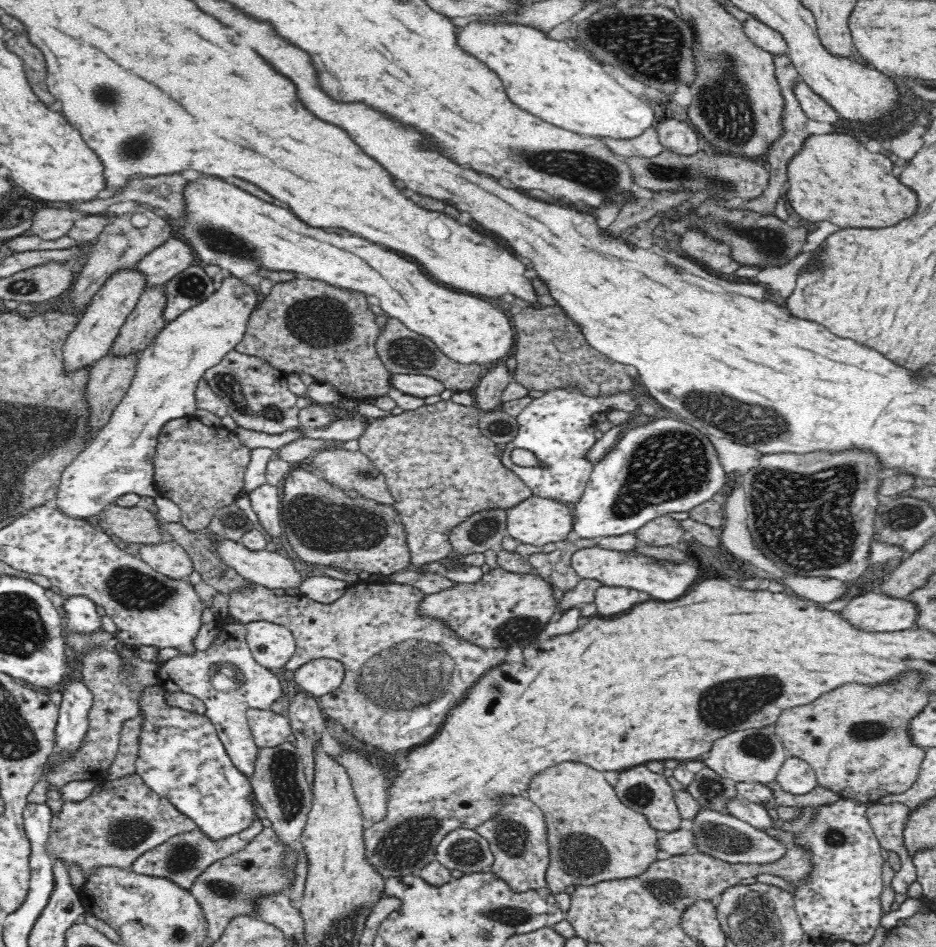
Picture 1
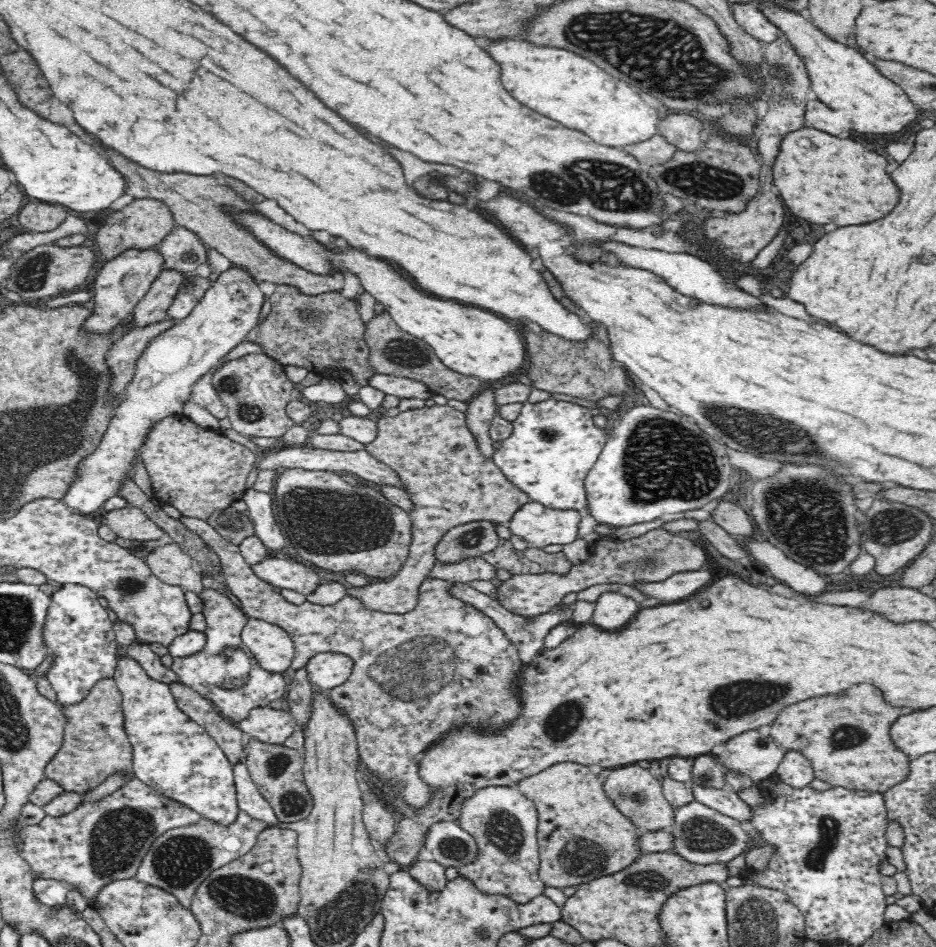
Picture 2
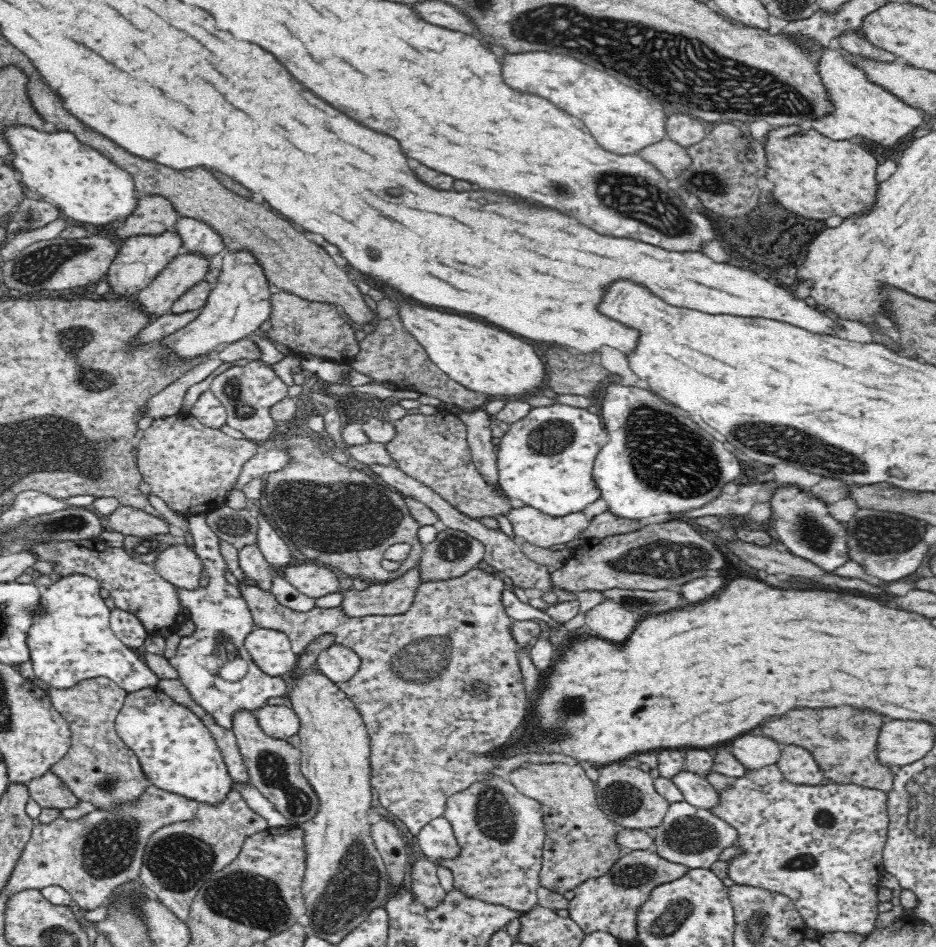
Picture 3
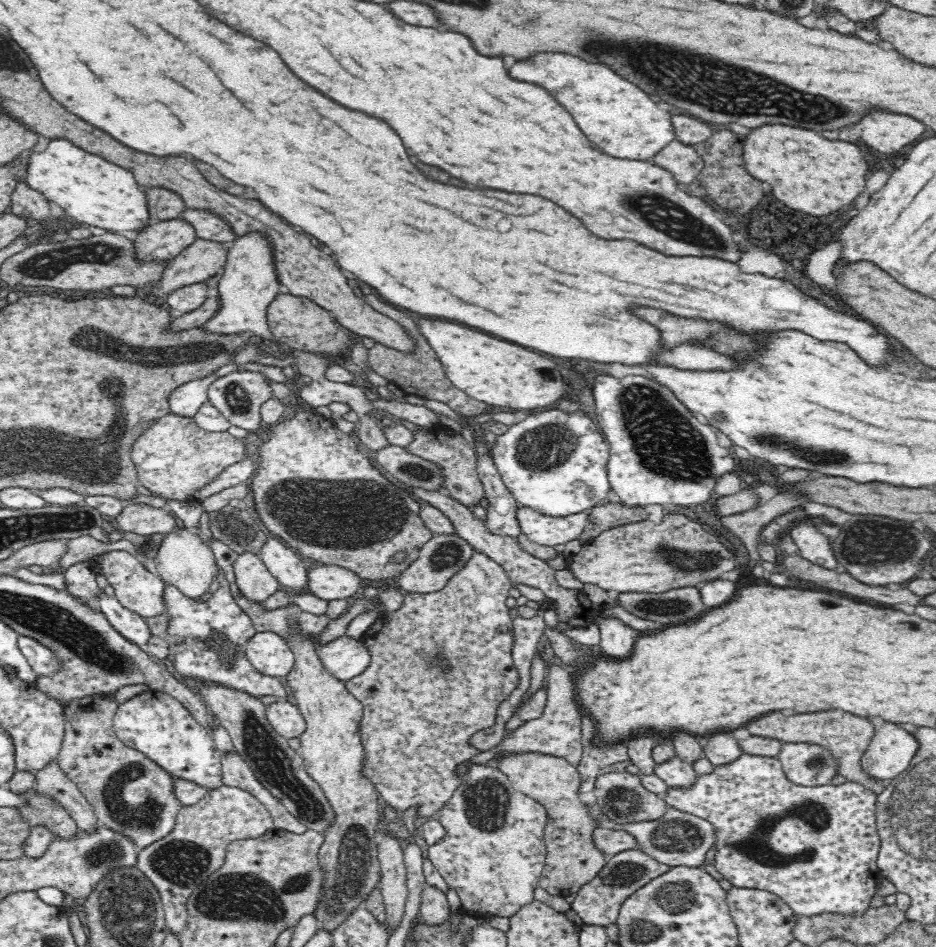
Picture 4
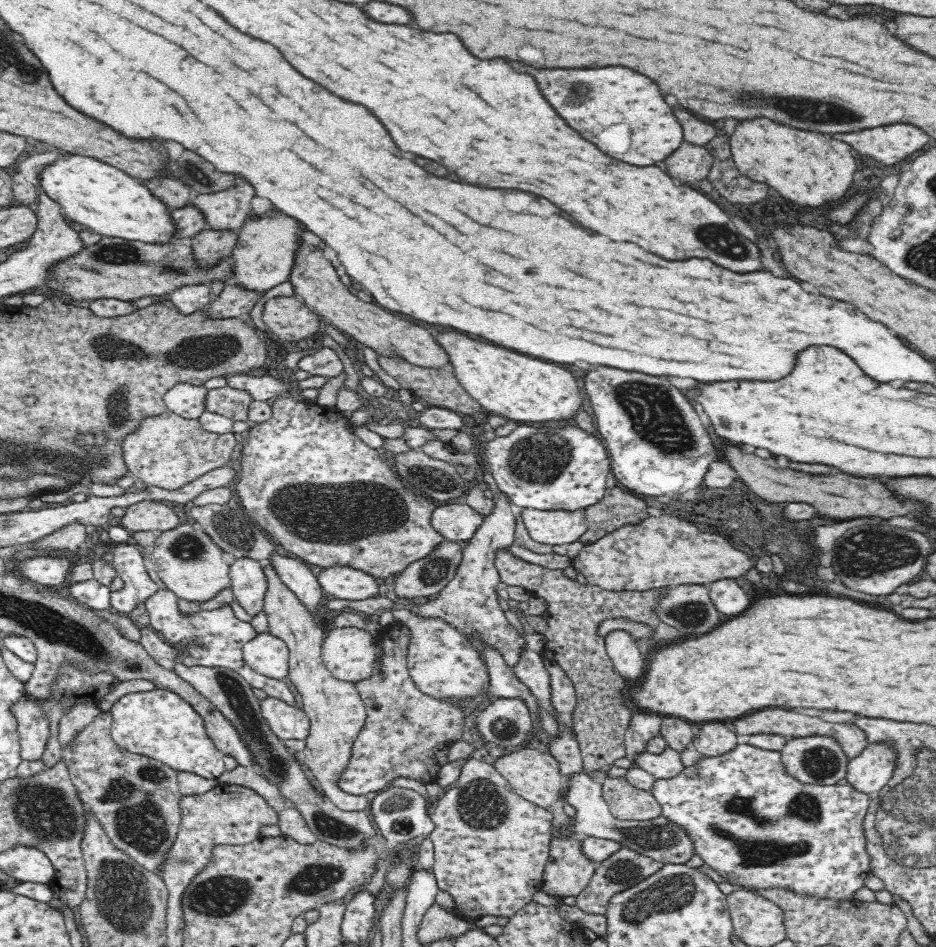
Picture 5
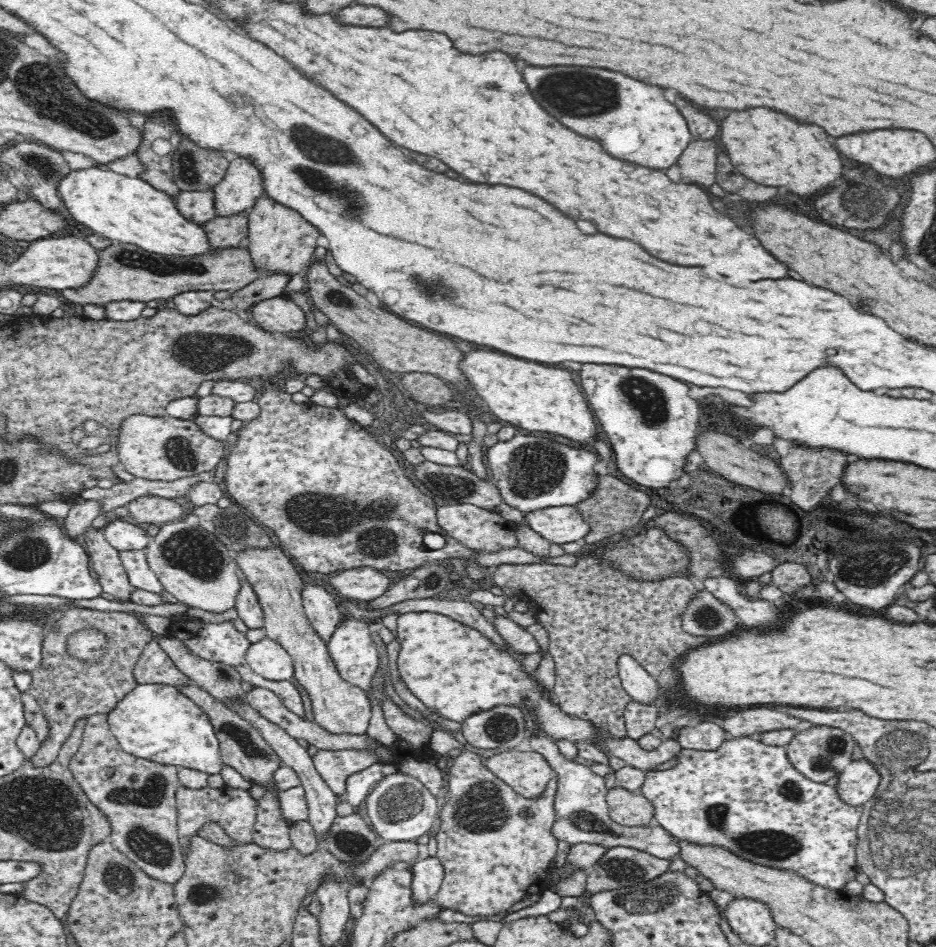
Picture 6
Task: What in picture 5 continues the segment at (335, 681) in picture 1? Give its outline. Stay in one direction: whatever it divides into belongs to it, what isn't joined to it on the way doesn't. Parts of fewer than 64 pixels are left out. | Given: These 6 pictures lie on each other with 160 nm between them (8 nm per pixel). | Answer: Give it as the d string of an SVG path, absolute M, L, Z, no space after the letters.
M335 627L323 640L321 658L334 678L356 684L373 675L377 652L372 635L365 630Z

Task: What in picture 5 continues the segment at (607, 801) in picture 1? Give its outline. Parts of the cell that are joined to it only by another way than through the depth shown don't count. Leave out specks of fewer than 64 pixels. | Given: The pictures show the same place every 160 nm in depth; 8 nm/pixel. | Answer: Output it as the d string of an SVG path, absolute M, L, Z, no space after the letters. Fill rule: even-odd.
M527 747L498 757L493 765L504 779L508 781L512 792L516 792L516 794L519 794L527 801L552 812L554 832L555 829L560 827L572 829L574 819L570 819L570 816L564 813L566 776L560 775L558 761L551 753L542 753L538 749ZM572 834L569 839L551 840L549 859L545 864L544 892L563 899L565 896L578 896L590 882L596 864L590 861L580 848L582 838Z

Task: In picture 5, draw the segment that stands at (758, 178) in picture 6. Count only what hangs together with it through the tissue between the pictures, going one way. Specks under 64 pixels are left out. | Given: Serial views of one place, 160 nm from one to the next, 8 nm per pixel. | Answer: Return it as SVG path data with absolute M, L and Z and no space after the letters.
M752 118L738 122L729 139L735 166L744 176L776 188L780 196L802 206L820 206L838 200L854 180L856 160L850 146L826 134L796 130L768 118Z

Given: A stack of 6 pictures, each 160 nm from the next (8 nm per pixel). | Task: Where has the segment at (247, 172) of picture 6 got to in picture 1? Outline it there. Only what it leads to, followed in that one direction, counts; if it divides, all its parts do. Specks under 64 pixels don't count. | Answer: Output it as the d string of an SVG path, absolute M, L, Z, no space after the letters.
M170 237L162 246L152 249L134 266L144 273L147 286L165 284L190 265L197 264L193 248L177 237Z

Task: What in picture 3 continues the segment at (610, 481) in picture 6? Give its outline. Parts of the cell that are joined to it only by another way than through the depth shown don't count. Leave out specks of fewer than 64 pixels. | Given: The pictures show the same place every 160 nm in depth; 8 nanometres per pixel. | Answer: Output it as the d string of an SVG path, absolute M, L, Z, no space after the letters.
M610 510L594 516L588 528L579 535L581 540L590 538L606 538L616 534L630 533L643 528L643 522L636 518L618 517Z

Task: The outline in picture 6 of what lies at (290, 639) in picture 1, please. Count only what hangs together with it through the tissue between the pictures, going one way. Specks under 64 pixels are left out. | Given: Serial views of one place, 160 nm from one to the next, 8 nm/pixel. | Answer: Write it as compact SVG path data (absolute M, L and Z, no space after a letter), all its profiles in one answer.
M267 636L251 644L245 658L251 669L266 680L289 681L294 676L293 661L288 652Z

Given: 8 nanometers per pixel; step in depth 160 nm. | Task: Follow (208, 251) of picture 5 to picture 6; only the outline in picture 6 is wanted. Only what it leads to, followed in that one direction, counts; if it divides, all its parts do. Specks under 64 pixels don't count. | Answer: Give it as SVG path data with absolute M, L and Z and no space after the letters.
M248 211L216 216L204 224L204 230L213 248L224 249L243 244L248 236Z

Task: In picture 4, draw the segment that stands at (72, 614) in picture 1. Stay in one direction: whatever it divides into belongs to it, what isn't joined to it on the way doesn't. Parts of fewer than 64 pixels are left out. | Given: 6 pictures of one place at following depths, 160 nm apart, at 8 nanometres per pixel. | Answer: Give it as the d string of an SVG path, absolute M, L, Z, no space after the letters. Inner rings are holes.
M89 561L73 564L68 567L65 574L68 583L66 592L83 600L94 610L100 610L100 607L96 606L96 597L101 590L96 581L98 572L93 564ZM19 635L17 644L36 674L50 676L58 672L57 657L46 646L39 644L36 639Z

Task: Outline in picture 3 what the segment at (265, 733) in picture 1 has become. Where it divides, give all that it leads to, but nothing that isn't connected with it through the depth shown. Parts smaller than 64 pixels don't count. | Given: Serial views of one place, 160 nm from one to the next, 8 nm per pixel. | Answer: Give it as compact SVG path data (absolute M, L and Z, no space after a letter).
M264 704L255 712L261 729L274 738L287 740L299 733L300 719L293 708Z

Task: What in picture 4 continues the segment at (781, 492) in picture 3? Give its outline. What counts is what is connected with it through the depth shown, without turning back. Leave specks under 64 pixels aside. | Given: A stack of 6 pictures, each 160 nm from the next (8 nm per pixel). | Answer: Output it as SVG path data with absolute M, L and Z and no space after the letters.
M810 519L802 521L791 529L788 534L796 547L800 549L801 557L814 565L826 569L838 570L835 557L831 548L831 542L824 537L823 532L819 530L820 521Z

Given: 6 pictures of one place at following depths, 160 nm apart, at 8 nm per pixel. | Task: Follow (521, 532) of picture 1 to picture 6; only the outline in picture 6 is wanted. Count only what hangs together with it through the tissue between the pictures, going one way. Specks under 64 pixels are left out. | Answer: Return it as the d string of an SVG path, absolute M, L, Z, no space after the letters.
M552 506L524 514L529 528L552 544L582 543L591 532L575 506Z

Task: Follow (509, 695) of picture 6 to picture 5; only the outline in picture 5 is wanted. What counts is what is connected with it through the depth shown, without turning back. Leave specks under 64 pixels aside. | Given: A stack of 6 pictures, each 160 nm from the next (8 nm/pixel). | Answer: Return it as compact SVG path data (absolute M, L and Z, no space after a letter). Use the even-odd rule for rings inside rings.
M391 610L396 623L402 623L408 631L410 631L409 646L407 651L407 667L408 674L412 677L412 681L418 690L422 693L434 697L436 699L450 699L455 704L459 700L473 700L477 696L492 695L489 690L491 678L488 671L488 663L483 656L480 647L476 647L474 643L467 639L455 626L448 624L443 618L435 616L418 616L409 610ZM668 746L660 754L652 754L647 750L638 752L632 758L632 764L654 775L655 778L672 778L680 774L683 768L679 752Z

